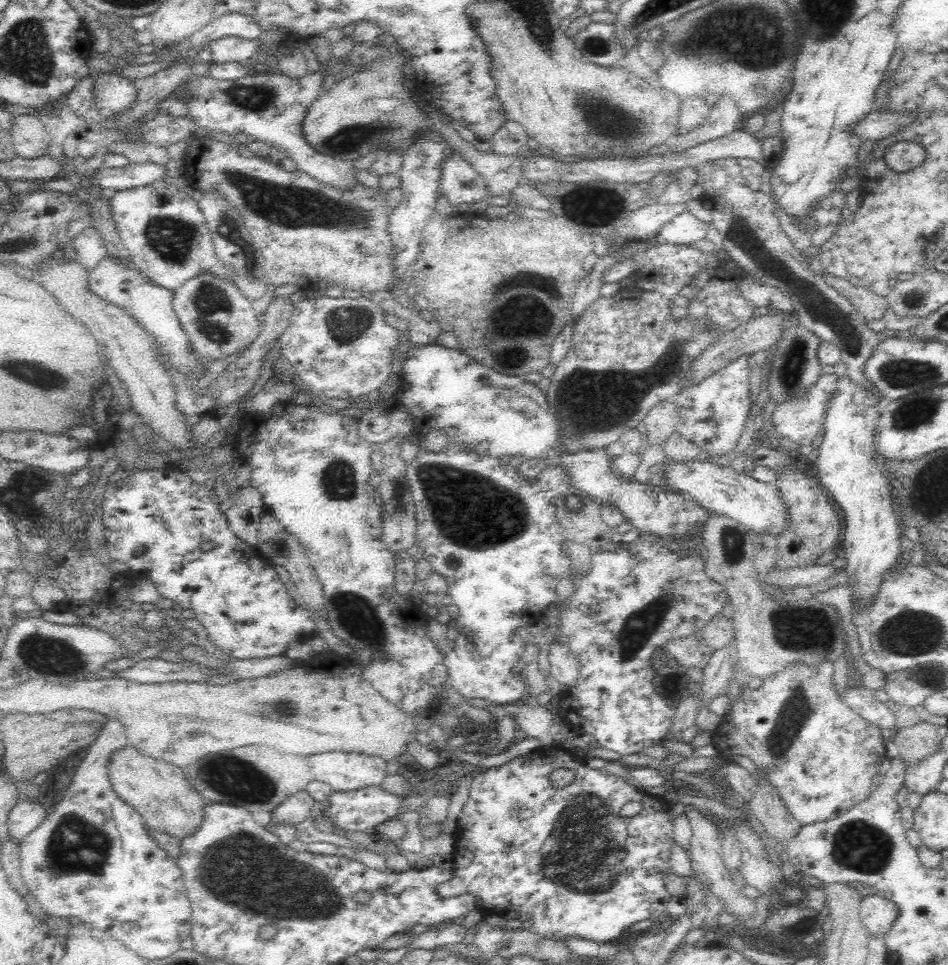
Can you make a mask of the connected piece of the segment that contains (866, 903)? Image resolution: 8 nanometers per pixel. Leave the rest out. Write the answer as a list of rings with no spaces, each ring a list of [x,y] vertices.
[[[870,890],[863,893],[859,916],[863,926],[867,929],[868,935],[882,939],[893,921],[896,921],[897,907],[892,901],[883,898],[876,892]]]

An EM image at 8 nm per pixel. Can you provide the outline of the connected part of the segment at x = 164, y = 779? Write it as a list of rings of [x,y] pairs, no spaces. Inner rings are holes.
[[[132,744],[124,746],[120,750],[114,750],[108,760],[108,781],[110,786],[120,800],[134,807],[136,812],[142,815],[144,824],[150,826],[150,830],[160,830],[172,836],[177,840],[182,840],[186,834],[192,834],[198,829],[198,824],[202,822],[204,810],[200,810],[203,804],[200,804],[200,796],[196,800],[196,794],[190,794],[192,788],[188,780],[184,778],[184,772],[178,766],[166,764],[162,760],[152,760],[142,756]],[[184,798],[192,798],[188,804]]]

